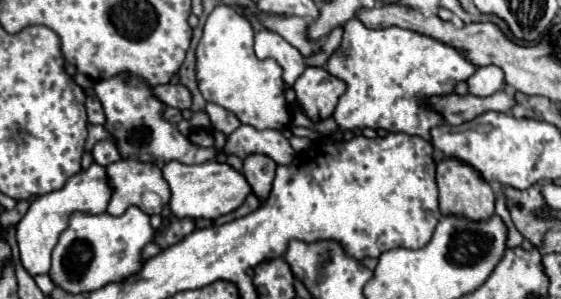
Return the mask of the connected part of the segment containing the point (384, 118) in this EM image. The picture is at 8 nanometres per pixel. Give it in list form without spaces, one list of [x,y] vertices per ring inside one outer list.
[[[356,18],[344,26],[342,44],[328,58],[324,68],[346,84],[340,106],[336,106],[332,116],[338,126],[338,130],[330,134],[334,140],[342,140],[346,130],[364,128],[404,132],[432,140],[430,130],[444,124],[444,116],[428,108],[428,100],[454,94],[456,84],[468,80],[476,72],[476,66],[472,66],[456,48],[440,44],[434,38],[404,28],[372,30]]]

